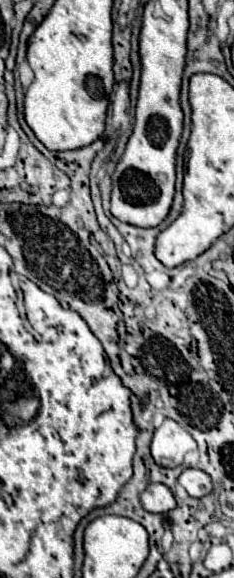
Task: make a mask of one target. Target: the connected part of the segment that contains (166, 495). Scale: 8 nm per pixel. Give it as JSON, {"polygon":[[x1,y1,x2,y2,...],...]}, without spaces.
{"polygon":[[148,484,148,488,144,490,140,500,142,500,144,510,148,510,152,514,170,512,172,508,176,508,176,500,164,484]]}

